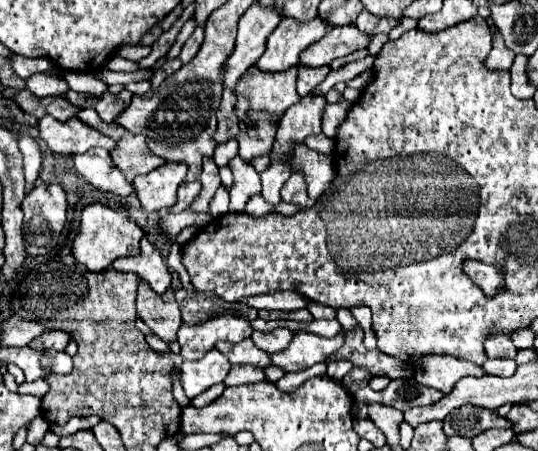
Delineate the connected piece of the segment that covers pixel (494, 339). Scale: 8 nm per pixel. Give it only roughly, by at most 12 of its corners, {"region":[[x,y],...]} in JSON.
{"region":[[491,333],[485,341],[485,353],[513,359],[517,349],[511,333]]}

